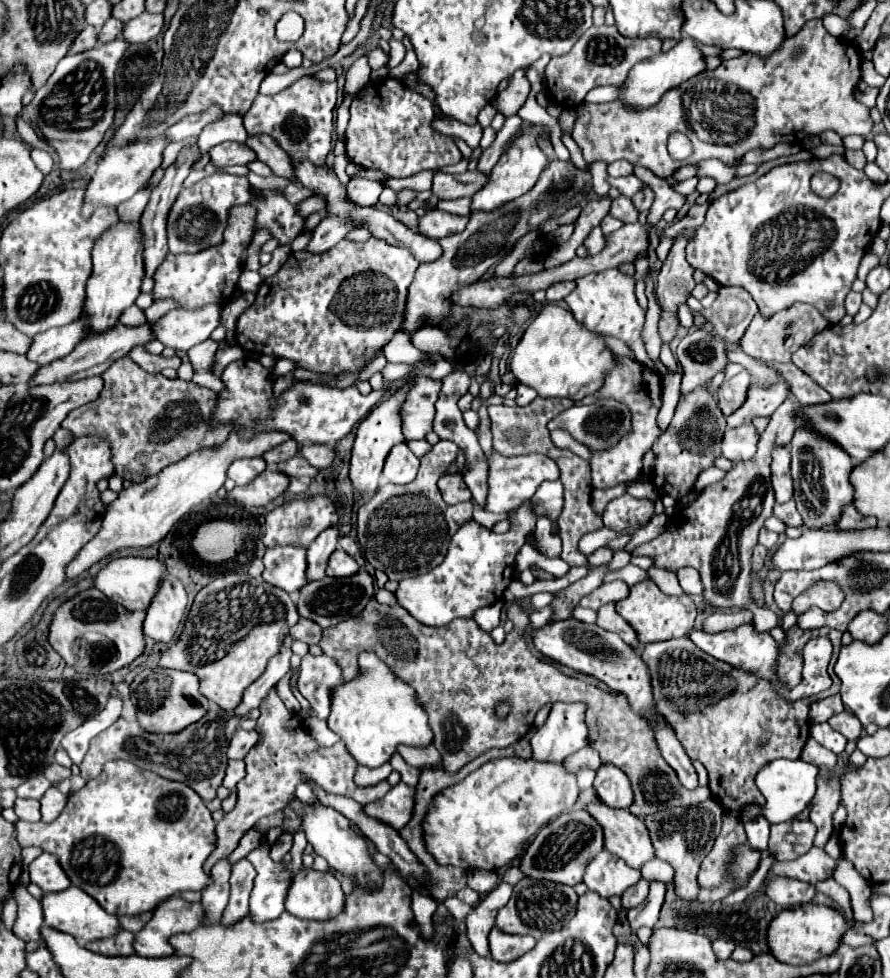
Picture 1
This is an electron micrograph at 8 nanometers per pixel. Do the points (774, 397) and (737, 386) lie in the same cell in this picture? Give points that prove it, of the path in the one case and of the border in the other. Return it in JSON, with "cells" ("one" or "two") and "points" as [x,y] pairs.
{"cells":"two","points":[[727,418],[734,411],[742,408],[749,394],[749,388],[754,383]]}

